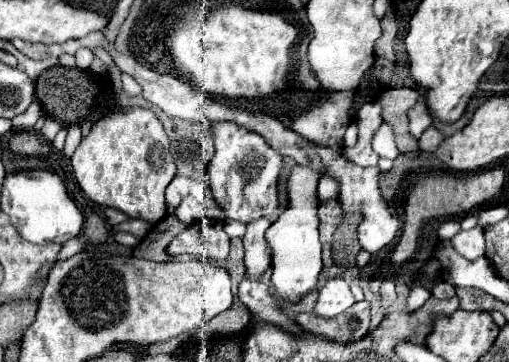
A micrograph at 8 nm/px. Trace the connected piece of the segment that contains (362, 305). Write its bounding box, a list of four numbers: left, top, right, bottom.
[296,302,370,344]

